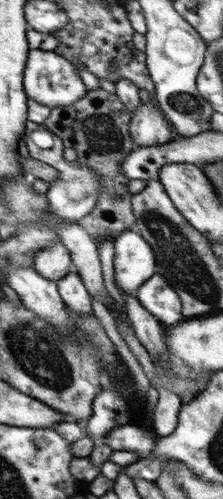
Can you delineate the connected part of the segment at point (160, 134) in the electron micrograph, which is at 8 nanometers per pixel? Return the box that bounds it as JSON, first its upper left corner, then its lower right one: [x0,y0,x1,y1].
[129,100,177,149]

